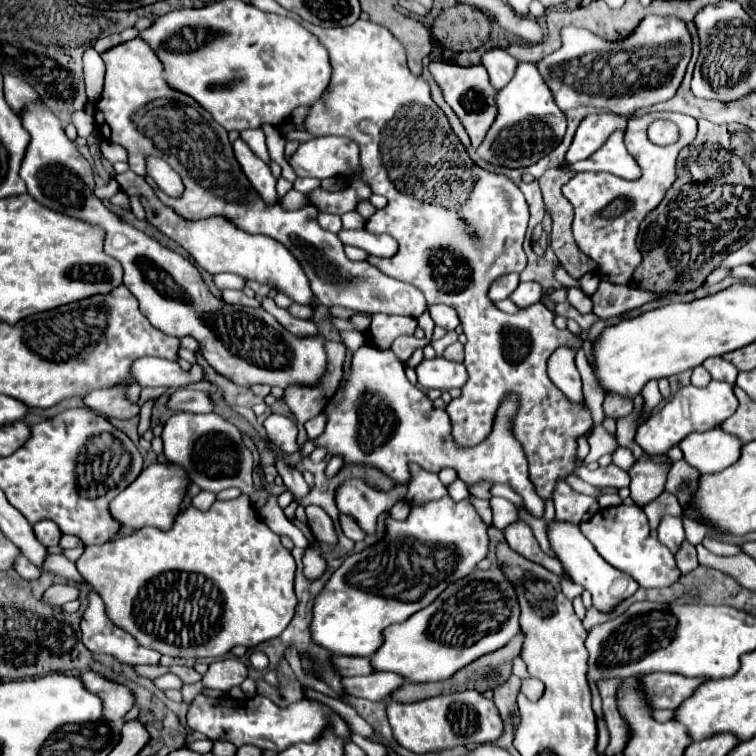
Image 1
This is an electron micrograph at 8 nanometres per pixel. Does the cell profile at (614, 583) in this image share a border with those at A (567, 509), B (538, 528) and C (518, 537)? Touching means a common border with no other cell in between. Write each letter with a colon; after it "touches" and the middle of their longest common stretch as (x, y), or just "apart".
A: touches (566, 520)
B: touches (548, 540)
C: touches (561, 562)

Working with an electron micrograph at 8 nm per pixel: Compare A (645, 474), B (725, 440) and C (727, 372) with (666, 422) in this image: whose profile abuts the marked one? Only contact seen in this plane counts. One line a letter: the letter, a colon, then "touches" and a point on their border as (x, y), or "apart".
A: touches (655, 454)
B: touches (698, 432)
C: touches (723, 381)

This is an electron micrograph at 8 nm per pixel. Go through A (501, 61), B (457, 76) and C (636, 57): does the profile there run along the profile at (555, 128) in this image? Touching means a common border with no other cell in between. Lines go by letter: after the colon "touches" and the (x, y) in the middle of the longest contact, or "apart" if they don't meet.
A: touches (511, 77)
B: touches (493, 119)
C: touches (548, 87)

